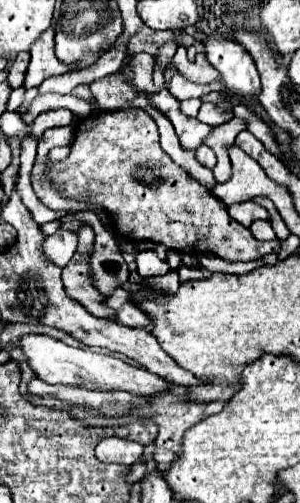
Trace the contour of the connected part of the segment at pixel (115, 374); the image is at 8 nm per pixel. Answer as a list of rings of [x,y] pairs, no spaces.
[[[29,334],[21,338],[21,348],[29,358],[29,366],[33,372],[47,384],[65,384],[65,386],[83,386],[83,388],[93,388],[101,392],[111,392],[111,390],[125,390],[135,396],[153,396],[161,392],[171,392],[169,384],[161,380],[159,376],[151,374],[145,368],[131,366],[119,358],[113,358],[109,354],[95,354],[85,348],[71,348],[59,340],[53,340],[45,334]]]

